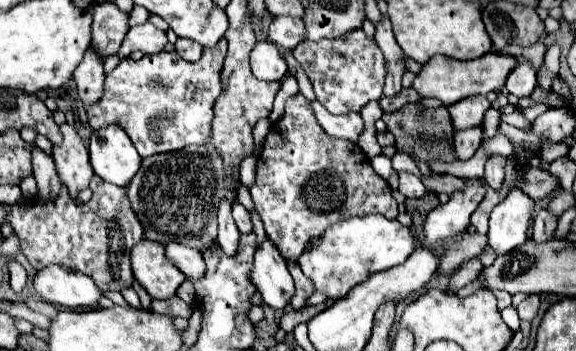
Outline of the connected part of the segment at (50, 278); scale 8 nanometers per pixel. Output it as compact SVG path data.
M46 266L46 270L40 270L34 278L34 288L46 302L66 308L98 308L104 296L86 274L66 266Z

